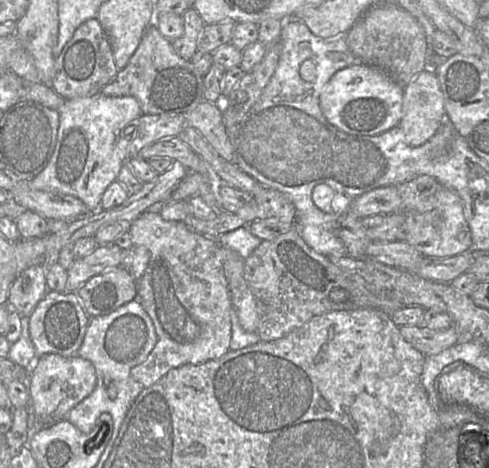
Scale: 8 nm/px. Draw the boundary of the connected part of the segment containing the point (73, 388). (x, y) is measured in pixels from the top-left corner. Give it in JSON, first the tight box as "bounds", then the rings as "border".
{"bounds":[28,354,96,429],"border":[[[46,354],[37,357],[30,368],[28,386],[30,408],[40,423],[41,429],[66,420],[70,410],[94,391],[96,383],[93,365],[80,356],[64,357],[58,354]]]}

